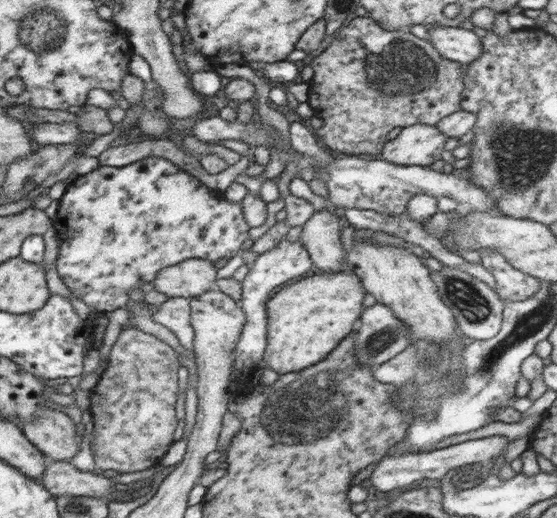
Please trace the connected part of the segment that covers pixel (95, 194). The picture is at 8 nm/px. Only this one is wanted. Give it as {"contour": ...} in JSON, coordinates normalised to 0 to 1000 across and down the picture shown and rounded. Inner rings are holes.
{"contour":[[[276,303],[250,307],[241,315],[223,322],[197,322],[178,319],[163,334],[142,340],[135,349],[120,357],[115,375],[106,384],[108,398],[104,415],[93,431],[104,454],[106,488],[102,494],[101,517],[115,550],[133,566],[133,569],[165,597],[169,606],[185,606],[223,593],[232,581],[232,564],[235,558],[248,556],[262,544],[276,542],[280,527],[291,517],[316,512],[334,500],[372,500],[384,506],[402,496],[420,496],[431,488],[434,469],[449,459],[445,446],[449,434],[438,423],[438,403],[433,388],[413,392],[400,373],[381,369],[370,355],[364,355],[354,342],[348,342],[339,330],[327,322],[312,319],[303,307]]]}

